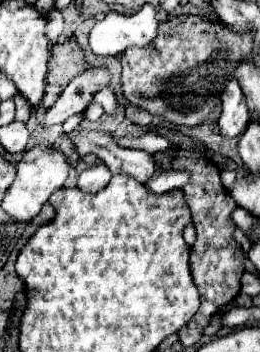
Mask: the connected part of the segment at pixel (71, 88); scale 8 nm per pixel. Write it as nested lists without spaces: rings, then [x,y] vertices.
[[[89,69],[79,77],[75,77],[59,95],[59,101],[51,109],[47,109],[43,127],[65,123],[69,117],[81,113],[91,103],[93,93],[97,93],[107,83],[109,83],[109,73],[105,69]]]

